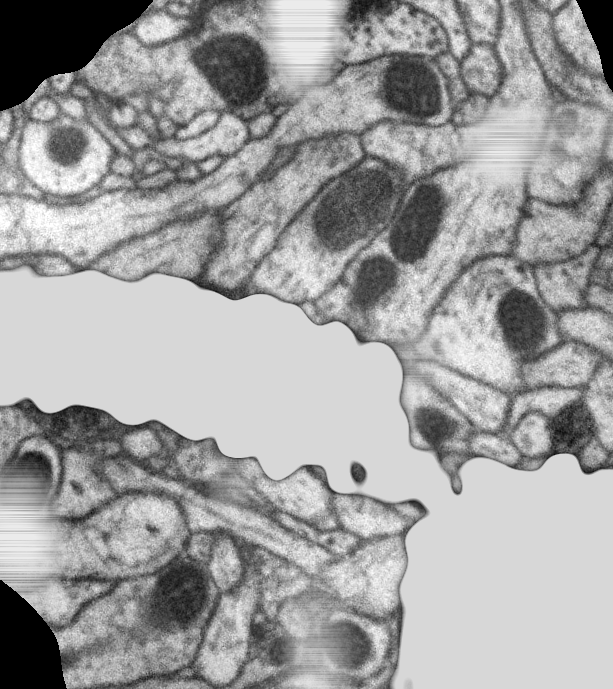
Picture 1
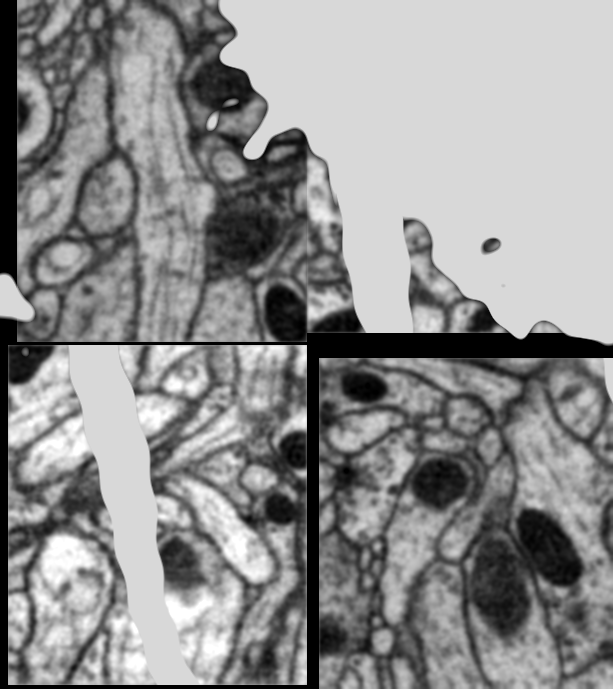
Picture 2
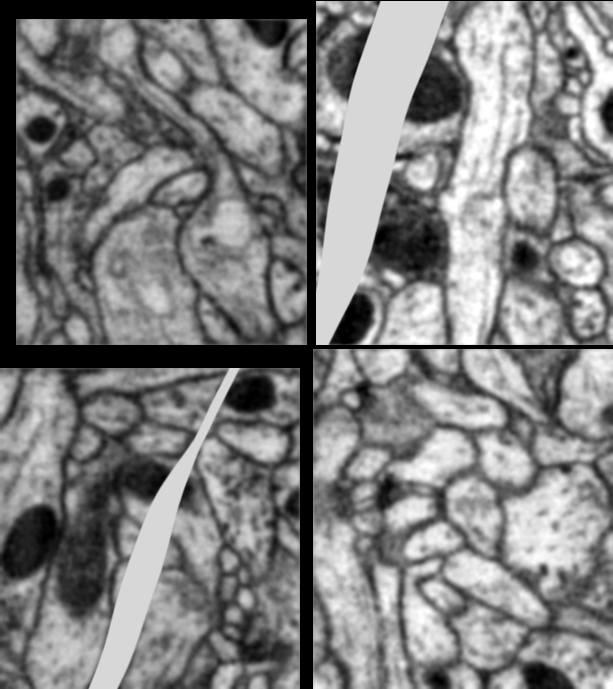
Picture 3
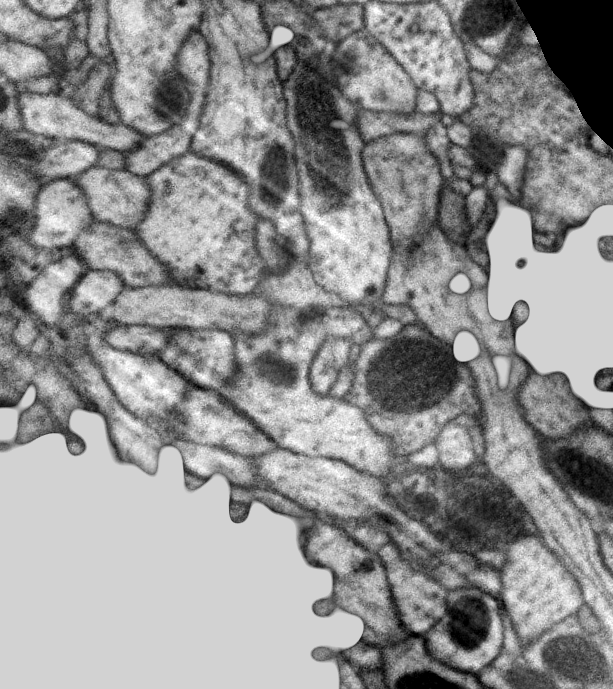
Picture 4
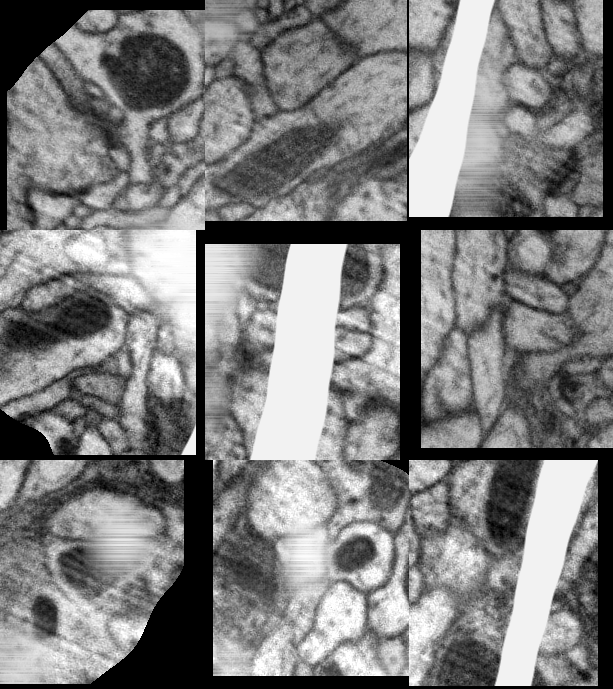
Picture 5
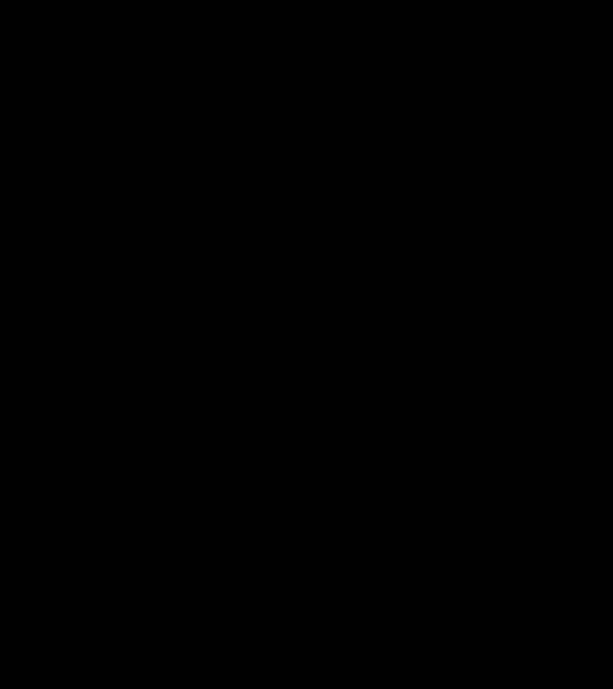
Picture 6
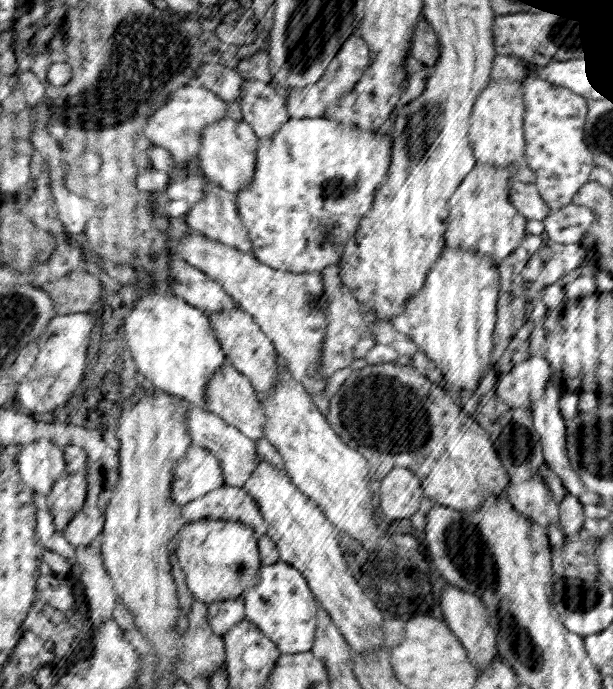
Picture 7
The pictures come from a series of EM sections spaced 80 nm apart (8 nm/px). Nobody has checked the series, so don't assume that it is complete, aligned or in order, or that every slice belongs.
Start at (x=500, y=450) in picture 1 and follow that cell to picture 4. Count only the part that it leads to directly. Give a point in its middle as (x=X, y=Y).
(x=148, y=341)

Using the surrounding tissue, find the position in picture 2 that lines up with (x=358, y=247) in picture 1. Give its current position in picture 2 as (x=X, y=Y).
(x=540, y=615)

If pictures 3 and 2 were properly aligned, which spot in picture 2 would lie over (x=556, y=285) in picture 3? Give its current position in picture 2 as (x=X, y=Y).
(x=74, y=284)

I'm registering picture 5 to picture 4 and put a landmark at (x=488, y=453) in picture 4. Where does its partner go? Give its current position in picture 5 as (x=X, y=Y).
(x=560, y=598)

